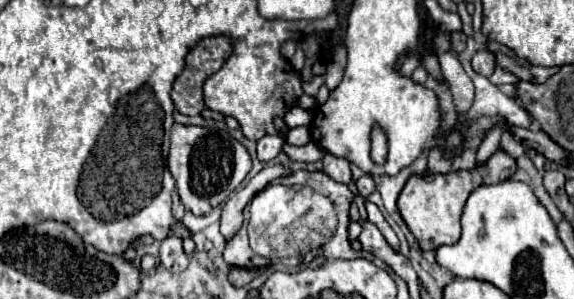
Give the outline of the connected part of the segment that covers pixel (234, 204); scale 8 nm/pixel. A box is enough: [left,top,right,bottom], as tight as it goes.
[221,165,289,241]

